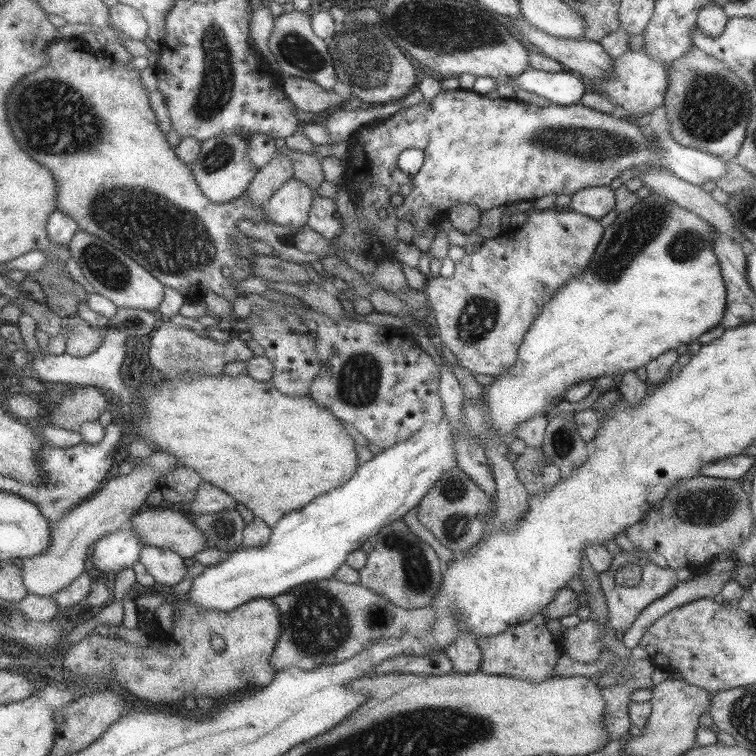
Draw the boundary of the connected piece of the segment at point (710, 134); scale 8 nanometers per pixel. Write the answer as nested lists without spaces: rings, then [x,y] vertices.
[[[695,46],[665,65],[669,83],[662,105],[671,138],[683,147],[701,150],[724,161],[733,160],[744,142],[750,118],[750,97],[743,82],[723,62]]]

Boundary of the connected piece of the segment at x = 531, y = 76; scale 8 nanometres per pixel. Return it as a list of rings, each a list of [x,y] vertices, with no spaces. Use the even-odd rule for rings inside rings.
[[[525,70],[507,83],[513,90],[533,92],[545,98],[549,104],[575,105],[588,90],[586,81],[577,74],[568,72],[544,72]]]

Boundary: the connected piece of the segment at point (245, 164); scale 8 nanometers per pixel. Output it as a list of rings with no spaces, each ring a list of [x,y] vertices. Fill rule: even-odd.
[[[219,134],[202,142],[197,159],[189,167],[206,199],[215,204],[230,204],[243,193],[257,168],[246,156],[247,148],[248,138],[235,134]]]

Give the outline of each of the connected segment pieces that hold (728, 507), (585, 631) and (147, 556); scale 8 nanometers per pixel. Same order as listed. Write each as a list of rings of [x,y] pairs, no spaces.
[[[703,475],[693,476],[679,480],[673,488],[669,488],[663,496],[663,500],[653,506],[643,520],[637,524],[631,524],[623,530],[637,550],[656,552],[663,556],[669,569],[701,567],[714,560],[716,555],[723,551],[732,551],[737,549],[741,542],[751,534],[753,530],[753,515],[749,506],[749,494],[743,491],[740,481],[733,479],[706,477]]]
[[[585,620],[567,629],[559,637],[558,646],[563,656],[573,658],[580,664],[590,664],[599,659],[601,654],[601,631],[596,622]]]
[[[145,545],[140,551],[137,569],[147,581],[173,586],[187,576],[183,560],[171,550]]]

